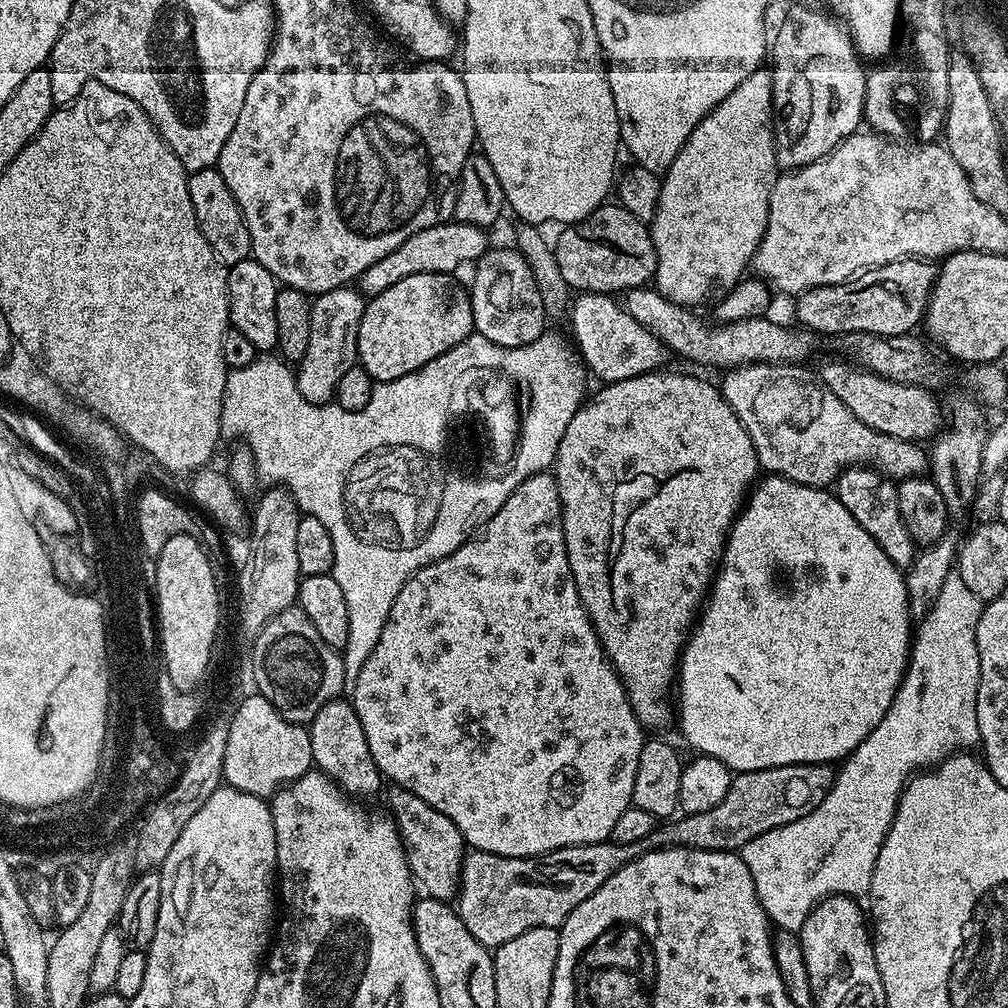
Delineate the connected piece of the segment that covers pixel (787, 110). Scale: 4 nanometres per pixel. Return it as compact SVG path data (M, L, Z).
M796 4L788 12L788 17L780 24L780 29L776 32L776 37L770 40L770 71L772 73L772 133L776 143L776 163L781 169L791 170L801 168L826 154L830 150L837 148L848 136L854 135L861 127L864 120L864 95L866 94L866 75L865 61L859 52L856 51L855 44L852 43L852 36L847 30L843 20L837 18L831 11L820 8L807 8L804 4Z

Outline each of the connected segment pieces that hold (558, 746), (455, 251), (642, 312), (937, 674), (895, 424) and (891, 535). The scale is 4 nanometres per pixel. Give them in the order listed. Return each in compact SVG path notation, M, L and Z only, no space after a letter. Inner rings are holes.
M551 471L539 472L530 478L526 478L526 482L519 484L514 490L514 494L510 494L510 498L506 498L502 510L498 510L498 514L494 514L494 518L490 518L490 522L486 522L471 540L467 540L465 544L458 546L458 550L454 550L437 564L427 564L426 567L418 569L404 583L402 590L398 590L398 598L394 598L394 606L390 606L390 618L386 618L386 626L382 626L382 634L378 634L378 644L371 651L370 658L366 658L361 672L358 673L358 682L351 685L350 692L352 692L350 702L358 714L358 722L362 722L362 731L366 734L366 746L370 746L370 754L378 766L381 777L388 779L389 776L395 787L410 790L414 794L418 794L418 798L422 798L422 802L434 806L434 810L442 810L442 814L446 814L446 818L450 818L450 822L454 822L454 826L458 826L464 843L469 849L498 854L499 856L509 856L510 858L522 858L523 856L545 856L548 852L553 852L559 848L569 848L570 846L602 844L611 837L614 825L618 823L618 817L625 810L633 807L634 774L638 774L638 754L642 754L646 732L645 729L640 727L638 718L630 706L630 698L626 694L624 684L620 680L620 676L612 669L612 663L610 663L604 648L600 645L598 634L586 614L584 604L580 601L578 586L574 582L574 574L570 570L570 562L566 554L566 538L562 530L562 506L558 498L558 482Z
M445 222L435 224L426 230L418 230L398 250L391 254L386 254L382 262L374 262L359 278L358 288L365 297L371 298L382 294L382 290L390 290L394 282L402 282L402 278L410 278L410 274L442 274L443 272L452 274L463 264L475 265L485 252L489 251L489 233L483 228L473 224L461 224L459 222Z
M645 286L642 288L632 288L625 293L624 309L635 321L640 322L644 329L650 330L656 338L658 338L671 353L676 353L688 360L692 360L696 364L702 366L716 366L719 370L727 370L729 368L740 367L744 364L794 364L803 363L807 358L810 348L814 344L815 337L813 333L791 326L788 328L782 324L778 324L769 317L756 317L754 319L742 319L738 322L728 324L716 324L712 328L708 323L695 316L695 311L679 305L671 303L656 291L653 287Z
M951 571L945 582L943 582L941 590L938 591L937 596L934 598L933 604L930 605L928 612L925 613L915 629L908 657L908 667L904 670L904 680L900 683L900 689L896 691L894 702L890 702L890 710L886 710L882 722L878 722L878 726L874 726L872 733L839 765L836 781L834 786L830 786L826 798L822 798L822 802L818 802L818 806L814 810L810 810L810 814L798 818L798 822L790 822L786 826L778 826L766 834L746 842L746 846L739 849L738 854L746 862L746 870L750 870L750 878L754 878L754 890L758 894L762 910L766 910L769 921L779 931L799 933L800 927L804 924L804 919L814 910L814 906L821 904L828 896L863 897L870 886L870 878L874 878L874 862L878 862L878 850L882 850L882 842L894 822L894 814L896 813L900 796L904 793L904 785L921 770L931 769L939 764L940 761L945 760L946 757L965 750L975 749L972 747L977 747L980 744L980 735L978 734L978 682L980 681L980 667L978 666L976 631L978 630L978 618L982 614L983 609L984 604L978 598L978 594L973 594L966 587L966 582L962 582L959 571Z
M832 360L822 365L818 376L830 391L838 394L842 406L846 406L846 410L850 410L858 422L866 422L866 426L890 438L928 442L941 431L942 406L928 393L927 387L899 384L898 381L887 380L855 363L847 364L844 360Z
M871 466L848 468L840 473L834 485L834 495L840 499L842 506L854 514L854 522L882 546L886 558L894 562L902 570L908 570L918 555L918 545L910 538L910 530L906 530L906 522L902 522L902 510L898 510L898 494L896 484L884 473Z

